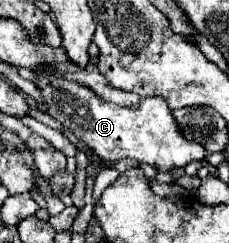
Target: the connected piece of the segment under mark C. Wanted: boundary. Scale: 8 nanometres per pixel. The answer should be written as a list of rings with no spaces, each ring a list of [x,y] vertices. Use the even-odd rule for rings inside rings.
[[[48,71],[38,73],[38,87],[48,105],[48,113],[106,161],[130,157],[140,163],[152,165],[160,173],[170,173],[172,169],[186,167],[192,161],[206,161],[204,147],[182,135],[178,123],[174,123],[172,109],[162,97],[142,99],[138,109],[128,109],[102,101],[88,87],[48,75]]]

